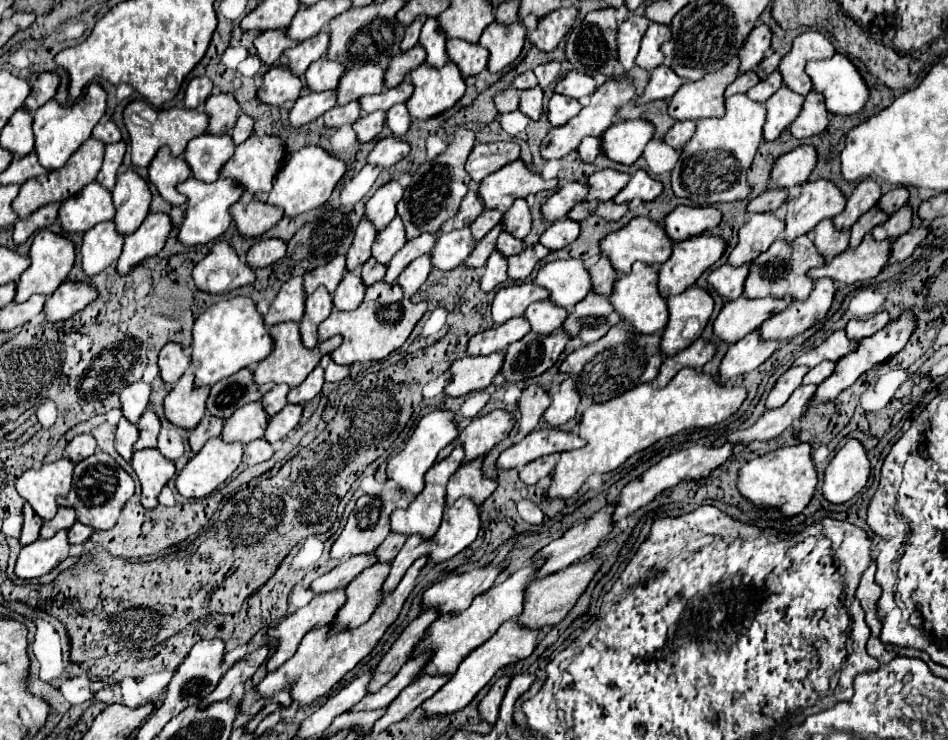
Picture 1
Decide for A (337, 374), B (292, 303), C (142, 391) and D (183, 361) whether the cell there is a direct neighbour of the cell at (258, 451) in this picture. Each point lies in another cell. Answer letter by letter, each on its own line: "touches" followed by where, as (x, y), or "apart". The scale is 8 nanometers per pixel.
A: apart
B: apart
C: apart
D: apart

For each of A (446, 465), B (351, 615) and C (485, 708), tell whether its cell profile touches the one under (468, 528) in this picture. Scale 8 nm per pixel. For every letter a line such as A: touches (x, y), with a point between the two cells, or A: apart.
A: touches (435, 532)
B: touches (390, 571)
C: apart

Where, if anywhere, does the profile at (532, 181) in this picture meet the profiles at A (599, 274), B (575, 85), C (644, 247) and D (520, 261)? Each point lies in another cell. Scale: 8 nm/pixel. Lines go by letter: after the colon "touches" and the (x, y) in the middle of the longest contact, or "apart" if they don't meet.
A: apart
B: apart
C: apart
D: apart

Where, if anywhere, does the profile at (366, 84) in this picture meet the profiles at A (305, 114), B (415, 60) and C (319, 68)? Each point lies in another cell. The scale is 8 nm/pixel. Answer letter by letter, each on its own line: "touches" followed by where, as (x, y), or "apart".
A: touches (336, 96)
B: touches (384, 79)
C: touches (340, 78)

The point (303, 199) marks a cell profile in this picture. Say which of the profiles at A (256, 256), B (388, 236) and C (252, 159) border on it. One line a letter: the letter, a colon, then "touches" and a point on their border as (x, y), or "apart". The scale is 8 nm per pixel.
A: apart
B: apart
C: touches (277, 172)

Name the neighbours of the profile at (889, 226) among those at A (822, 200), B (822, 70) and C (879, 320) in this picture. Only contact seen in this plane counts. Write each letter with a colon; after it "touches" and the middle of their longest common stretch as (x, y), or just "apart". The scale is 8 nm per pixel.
A: apart
B: apart
C: apart

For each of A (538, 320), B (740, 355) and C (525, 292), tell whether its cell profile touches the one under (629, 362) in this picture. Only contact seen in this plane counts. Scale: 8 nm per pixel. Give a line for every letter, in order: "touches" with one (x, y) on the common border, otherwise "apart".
A: apart
B: apart
C: apart

